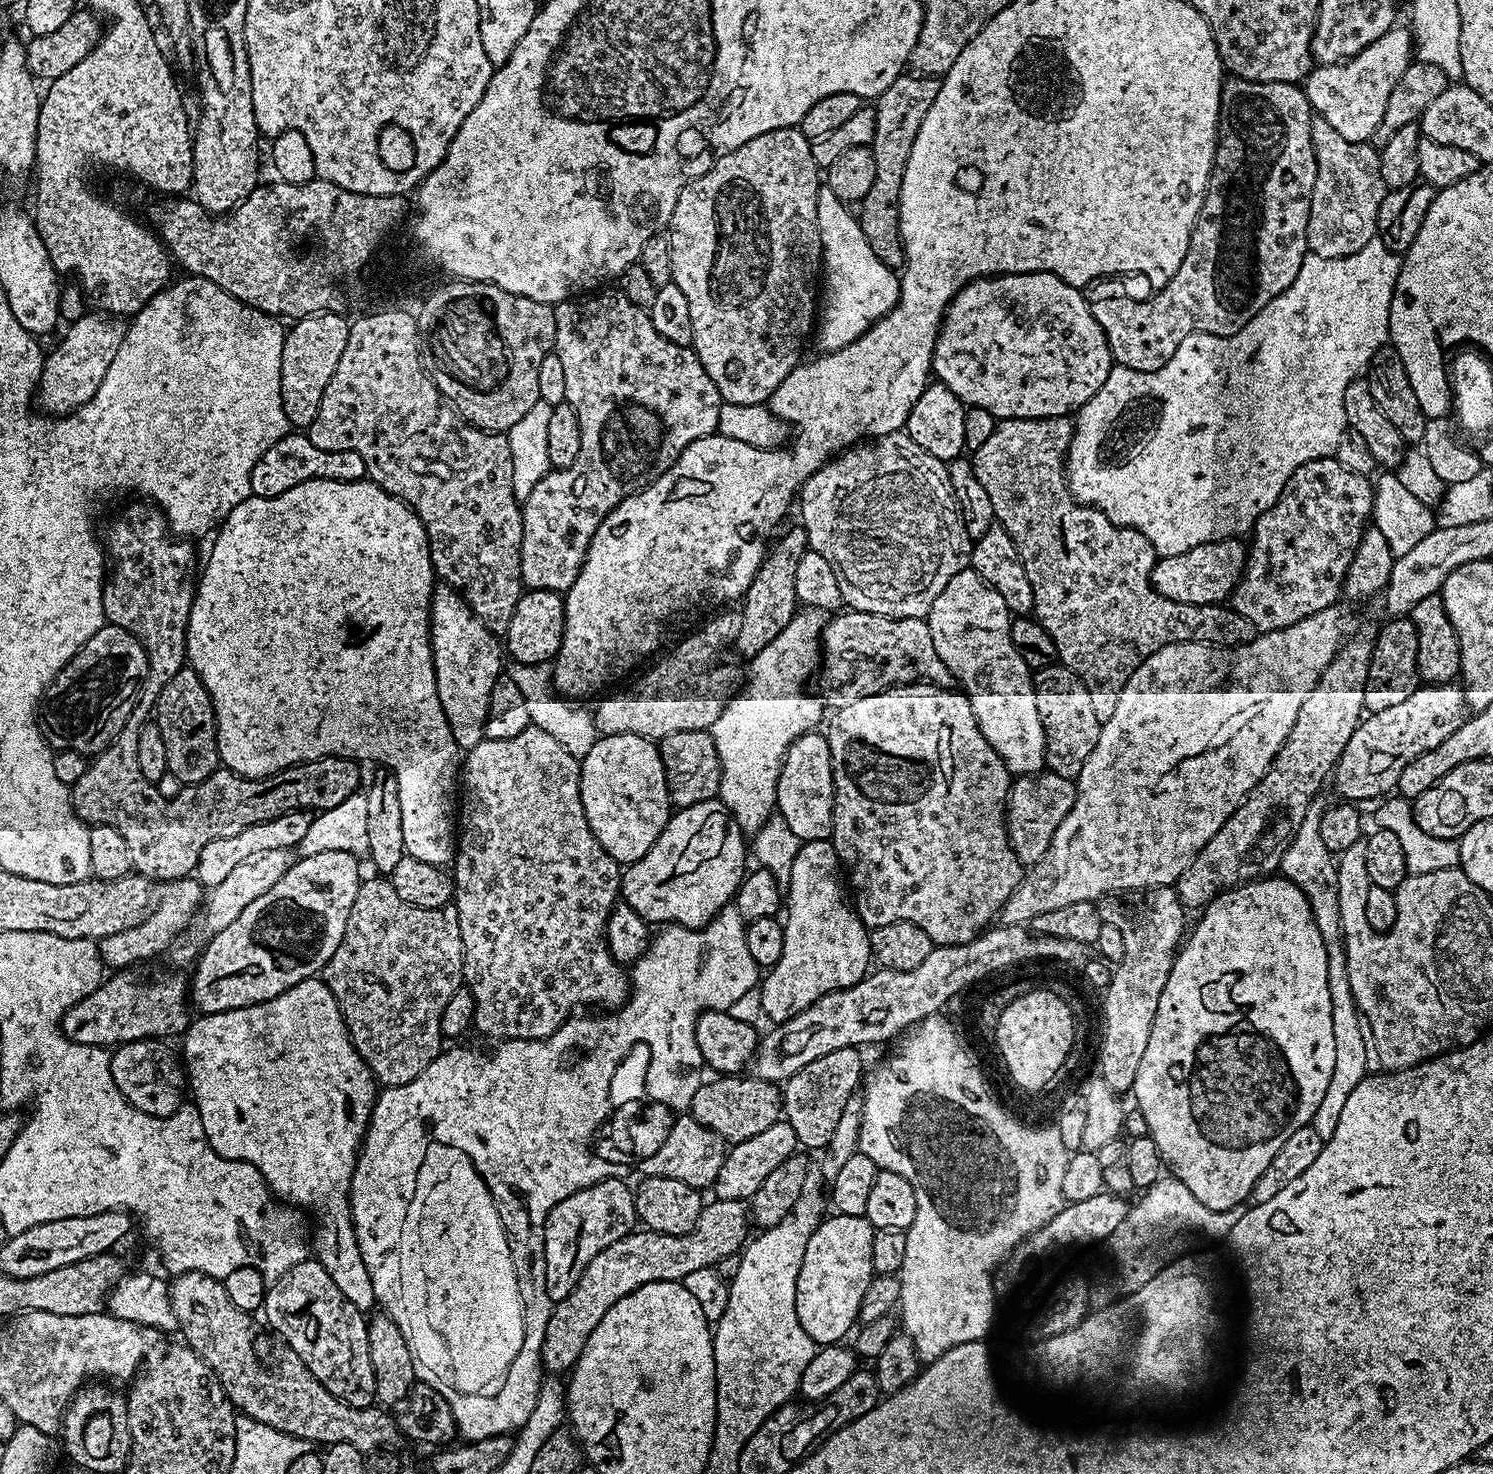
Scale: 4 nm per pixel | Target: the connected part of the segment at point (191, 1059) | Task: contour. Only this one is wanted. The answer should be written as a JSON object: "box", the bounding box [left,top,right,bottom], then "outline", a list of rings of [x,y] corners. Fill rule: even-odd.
{"box":[182,978,378,1314],"outline":[[[313,978],[303,980],[290,990],[278,994],[278,998],[270,998],[266,1002],[258,1002],[254,1006],[246,1006],[238,1010],[226,1010],[209,1016],[201,1015],[189,1023],[188,1031],[183,1033],[184,1052],[182,1051],[182,1063],[186,1069],[186,1084],[190,1089],[191,1103],[195,1104],[198,1114],[202,1118],[202,1130],[208,1139],[208,1145],[219,1156],[227,1160],[241,1160],[250,1166],[254,1166],[262,1174],[262,1178],[268,1183],[268,1190],[277,1201],[283,1202],[297,1210],[303,1210],[309,1217],[316,1219],[316,1233],[311,1233],[310,1248],[315,1259],[334,1278],[334,1286],[342,1290],[342,1294],[358,1310],[365,1314],[372,1304],[373,1283],[370,1282],[370,1274],[362,1262],[362,1254],[358,1250],[358,1238],[356,1228],[352,1224],[352,1175],[356,1169],[356,1157],[360,1154],[360,1145],[364,1143],[364,1133],[368,1130],[368,1120],[372,1117],[372,1108],[376,1104],[378,1084],[372,1075],[372,1071],[366,1067],[358,1050],[352,1045],[348,1031],[344,1025],[342,1014],[336,1005],[336,999],[331,990],[324,985],[323,979]]]}

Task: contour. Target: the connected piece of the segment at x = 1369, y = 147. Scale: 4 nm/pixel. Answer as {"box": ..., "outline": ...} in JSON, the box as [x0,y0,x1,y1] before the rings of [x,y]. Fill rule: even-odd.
{"box":[1308,115,1386,258],"outline":[[[1317,115],[1312,117],[1312,141],[1316,151],[1316,181],[1308,219],[1308,251],[1318,258],[1349,256],[1362,250],[1362,246],[1366,246],[1366,242],[1376,236],[1378,206],[1382,206],[1386,191],[1382,182],[1380,154],[1371,143],[1355,144],[1342,138],[1342,134],[1338,134],[1338,130],[1334,130],[1326,118]]]}

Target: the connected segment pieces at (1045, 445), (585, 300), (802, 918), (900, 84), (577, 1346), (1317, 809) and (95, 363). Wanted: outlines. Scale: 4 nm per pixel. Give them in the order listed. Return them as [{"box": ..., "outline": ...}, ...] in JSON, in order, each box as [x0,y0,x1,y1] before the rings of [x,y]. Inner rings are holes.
[{"box":[970,416,1258,722],"outline":[[[1068,416],[1000,420],[994,434],[990,434],[990,438],[986,438],[986,442],[982,442],[982,446],[975,448],[970,459],[978,482],[982,482],[982,487],[986,489],[986,494],[990,498],[990,506],[994,506],[995,523],[1004,528],[1006,534],[1010,534],[1010,538],[1020,555],[1022,566],[1026,570],[1026,578],[1030,578],[1030,590],[1034,592],[1032,612],[1035,619],[1039,620],[1041,626],[1046,630],[1046,634],[1050,634],[1050,638],[1054,638],[1059,663],[1063,664],[1065,668],[1069,668],[1084,684],[1093,721],[1103,722],[1110,718],[1110,714],[1114,714],[1114,706],[1118,706],[1118,694],[1122,694],[1122,686],[1126,686],[1130,674],[1134,674],[1134,670],[1138,670],[1138,666],[1145,658],[1157,652],[1158,649],[1171,644],[1190,644],[1193,642],[1203,642],[1221,648],[1238,648],[1241,644],[1249,644],[1255,640],[1258,633],[1256,627],[1249,620],[1242,618],[1242,614],[1238,614],[1230,606],[1224,604],[1183,604],[1182,602],[1174,602],[1153,590],[1152,568],[1156,565],[1158,557],[1151,542],[1138,530],[1119,528],[1114,522],[1110,522],[1110,518],[1106,518],[1104,512],[1100,512],[1088,504],[1079,504],[1073,498],[1072,491],[1068,489],[1066,457],[1068,444],[1072,440],[1073,427],[1073,421]]]},{"box":[520,290,722,594],"outline":[[[619,290],[604,291],[584,294],[579,298],[563,300],[561,304],[555,305],[556,342],[554,351],[562,361],[562,366],[566,366],[566,401],[574,406],[574,410],[578,414],[578,426],[582,426],[582,450],[578,450],[578,458],[574,458],[574,466],[550,470],[542,478],[542,482],[538,482],[538,486],[534,486],[534,490],[530,490],[528,497],[522,501],[524,529],[522,530],[522,550],[520,551],[520,579],[525,589],[537,588],[561,594],[567,593],[568,588],[574,586],[574,578],[578,578],[580,567],[584,565],[586,550],[594,538],[594,530],[598,530],[598,526],[602,526],[606,514],[610,514],[610,510],[614,510],[614,506],[621,504],[625,496],[633,496],[635,492],[641,492],[646,485],[653,484],[662,473],[670,470],[670,466],[682,454],[682,450],[686,450],[686,446],[690,446],[690,442],[703,436],[713,435],[718,426],[718,414],[722,403],[718,394],[718,386],[714,386],[710,374],[706,374],[702,362],[696,356],[696,349],[691,346],[683,348],[662,338],[662,334],[658,334],[658,330],[654,330],[651,315],[634,302],[630,302],[630,298],[626,298]]]},{"box":[758,839,873,1025],"outline":[[[831,839],[801,843],[794,864],[790,867],[790,882],[786,891],[788,917],[782,920],[782,958],[778,958],[758,988],[764,1016],[772,1019],[773,1025],[781,1024],[783,1020],[794,1018],[794,1014],[806,1010],[804,1000],[812,1004],[827,992],[849,988],[863,980],[870,971],[873,958],[868,941],[869,929],[864,927],[846,895],[841,872],[842,865]]]},{"box":[858,74,940,270],"outline":[[[902,74],[880,96],[875,97],[876,121],[874,122],[874,142],[870,146],[874,154],[874,182],[866,198],[858,205],[858,219],[870,250],[887,268],[900,270],[904,267],[904,247],[900,237],[900,195],[902,194],[902,174],[906,174],[906,162],[910,162],[910,146],[918,138],[922,118],[934,98],[938,98],[940,80],[935,76]],[[860,211],[860,212],[859,212]]]},{"box":[542,1198,750,1374],"outline":[[[712,1198],[705,1203],[694,1230],[686,1234],[662,1234],[647,1230],[633,1230],[622,1238],[618,1238],[618,1242],[610,1242],[610,1246],[606,1246],[602,1254],[594,1254],[590,1266],[582,1270],[582,1278],[578,1278],[578,1286],[574,1286],[574,1290],[570,1290],[566,1298],[553,1303],[550,1323],[546,1326],[546,1342],[542,1344],[542,1362],[545,1373],[564,1374],[576,1367],[590,1334],[594,1334],[594,1326],[598,1326],[598,1322],[606,1318],[606,1310],[610,1310],[614,1302],[626,1298],[626,1294],[638,1290],[643,1284],[670,1282],[671,1280],[682,1282],[694,1270],[706,1267],[715,1269],[716,1264],[722,1259],[735,1256],[743,1249],[750,1236],[748,1228],[750,1229],[750,1208],[745,1201]]]},{"box":[1278,802,1370,1141],"outline":[[[1316,802],[1308,807],[1308,813],[1302,818],[1290,846],[1282,854],[1282,862],[1278,872],[1284,879],[1294,882],[1294,886],[1298,886],[1298,890],[1302,890],[1302,894],[1310,902],[1310,910],[1314,914],[1314,922],[1318,926],[1318,934],[1322,934],[1326,946],[1328,981],[1330,982],[1330,1019],[1334,1022],[1334,1074],[1330,1074],[1330,1086],[1326,1086],[1326,1098],[1322,1098],[1318,1110],[1314,1110],[1314,1118],[1310,1125],[1314,1130],[1318,1130],[1318,1134],[1326,1141],[1334,1134],[1334,1126],[1338,1126],[1338,1118],[1342,1114],[1342,1106],[1346,1106],[1346,1098],[1350,1098],[1354,1086],[1358,1086],[1358,1082],[1362,1082],[1362,1078],[1369,1075],[1370,1053],[1366,1051],[1364,1038],[1361,1037],[1359,1029],[1360,1010],[1354,1002],[1354,994],[1350,990],[1350,978],[1346,974],[1346,950],[1342,936],[1342,918],[1338,918],[1338,874],[1336,873],[1338,860],[1330,850],[1326,850],[1326,846],[1322,846],[1322,838],[1320,837],[1321,811],[1321,805]]]},{"box":[38,314,126,418],"outline":[[[85,314],[71,321],[64,332],[64,337],[57,342],[44,357],[44,369],[38,385],[38,405],[41,413],[53,418],[63,418],[75,413],[94,394],[98,394],[98,386],[102,386],[102,378],[106,378],[106,370],[110,370],[110,362],[114,362],[114,354],[118,354],[118,346],[122,346],[122,338],[126,331],[123,319],[111,314]]]}]

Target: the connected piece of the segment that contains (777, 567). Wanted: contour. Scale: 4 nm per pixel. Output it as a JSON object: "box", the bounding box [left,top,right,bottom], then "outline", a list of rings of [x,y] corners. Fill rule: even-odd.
{"box":[734,526,809,658],"outline":[[[795,526],[776,545],[769,547],[764,553],[758,574],[754,574],[754,582],[744,591],[742,605],[744,609],[738,615],[734,652],[745,658],[758,655],[774,638],[792,621],[798,610],[796,591],[794,590],[794,570],[798,568],[798,558],[809,551],[808,535],[802,526]]]}

